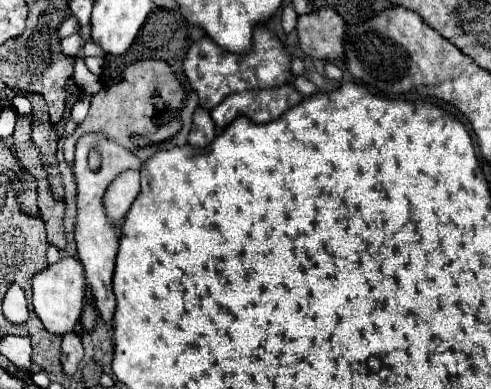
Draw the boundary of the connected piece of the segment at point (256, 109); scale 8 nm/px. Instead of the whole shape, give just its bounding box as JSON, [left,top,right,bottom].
[212,84,302,128]

